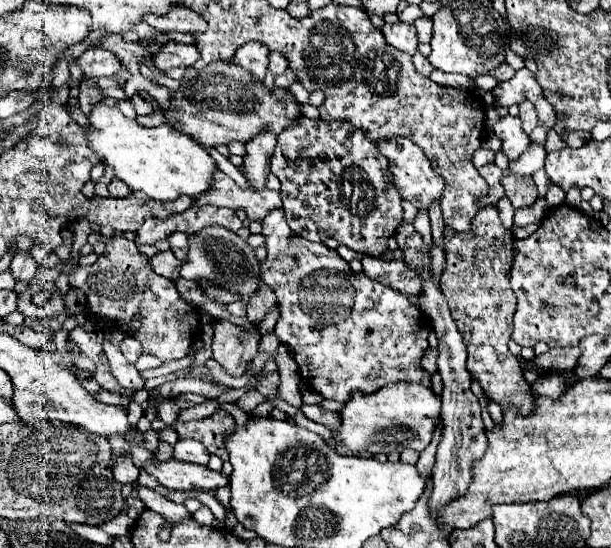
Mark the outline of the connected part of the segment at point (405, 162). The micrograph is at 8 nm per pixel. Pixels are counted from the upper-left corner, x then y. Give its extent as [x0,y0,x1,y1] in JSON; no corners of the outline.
[376,137,444,209]

